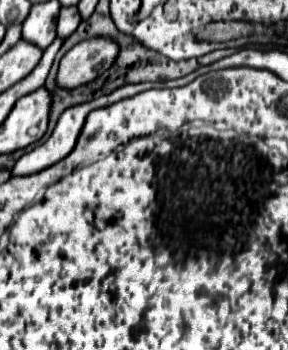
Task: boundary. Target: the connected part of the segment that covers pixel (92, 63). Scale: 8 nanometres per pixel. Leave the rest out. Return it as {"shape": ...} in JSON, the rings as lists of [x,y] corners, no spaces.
{"shape":[[[88,38],[64,54],[58,70],[58,86],[76,88],[92,82],[114,64],[118,44],[112,38]]]}

